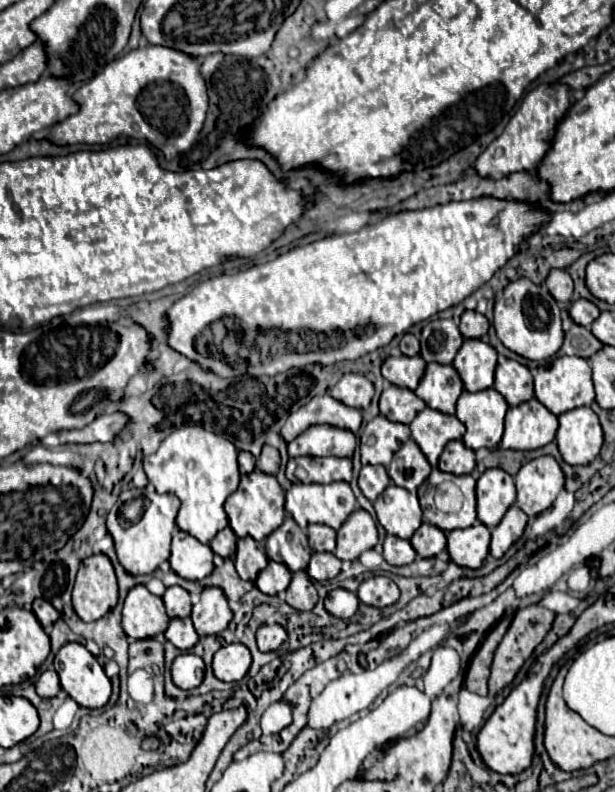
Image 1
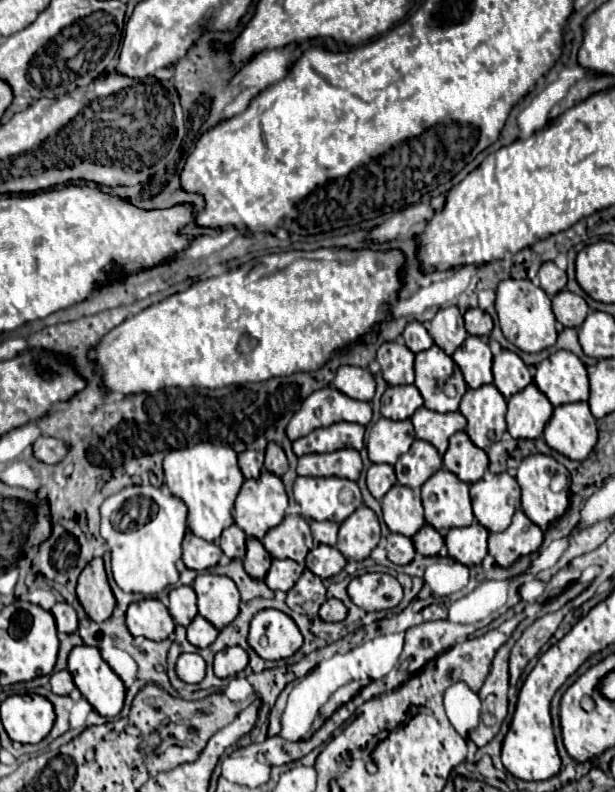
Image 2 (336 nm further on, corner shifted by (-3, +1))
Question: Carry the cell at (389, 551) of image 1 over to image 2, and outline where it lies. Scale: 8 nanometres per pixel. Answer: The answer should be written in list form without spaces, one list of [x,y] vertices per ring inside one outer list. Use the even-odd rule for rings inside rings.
[[[388,534],[386,552],[388,552],[388,560],[398,564],[398,566],[410,564],[414,560],[414,556],[416,556],[412,540],[406,538],[406,536],[400,536],[400,534]]]

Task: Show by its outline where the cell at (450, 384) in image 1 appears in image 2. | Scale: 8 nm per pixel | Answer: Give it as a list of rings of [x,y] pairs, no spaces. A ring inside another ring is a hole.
[[[432,346],[424,352],[418,352],[416,354],[416,362],[414,362],[414,370],[416,370],[416,388],[420,390],[422,398],[424,398],[424,406],[428,410],[434,410],[434,412],[456,412],[458,410],[458,404],[460,404],[460,398],[462,394],[466,392],[466,382],[458,370],[458,366],[454,364],[454,360],[444,354],[438,346]],[[450,382],[454,384],[456,388],[456,396],[450,398],[444,394],[444,384]]]

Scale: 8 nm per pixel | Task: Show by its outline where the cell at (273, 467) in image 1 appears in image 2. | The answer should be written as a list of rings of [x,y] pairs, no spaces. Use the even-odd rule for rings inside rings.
[[[268,444],[266,446],[266,460],[264,460],[264,466],[276,474],[276,476],[282,476],[286,470],[288,470],[288,460],[286,460],[286,454],[284,450],[278,446],[278,444]]]

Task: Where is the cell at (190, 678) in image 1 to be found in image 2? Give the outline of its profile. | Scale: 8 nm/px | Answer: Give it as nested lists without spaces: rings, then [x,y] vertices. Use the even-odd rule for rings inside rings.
[[[180,654],[178,662],[176,662],[176,674],[182,682],[198,684],[200,680],[204,680],[206,662],[198,654]]]

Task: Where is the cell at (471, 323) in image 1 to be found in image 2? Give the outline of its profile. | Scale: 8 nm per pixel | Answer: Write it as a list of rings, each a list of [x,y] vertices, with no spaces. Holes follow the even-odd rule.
[[[472,308],[464,314],[464,320],[466,320],[466,330],[468,334],[474,334],[474,336],[484,336],[484,334],[490,334],[492,332],[492,318],[488,312],[480,310],[480,308]]]

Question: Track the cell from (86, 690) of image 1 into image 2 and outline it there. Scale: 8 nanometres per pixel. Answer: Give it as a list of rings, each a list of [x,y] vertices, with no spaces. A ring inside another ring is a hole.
[[[76,646],[68,656],[68,672],[74,678],[80,694],[92,704],[92,708],[114,718],[124,706],[126,688],[112,668],[102,660],[100,650],[94,646]]]

